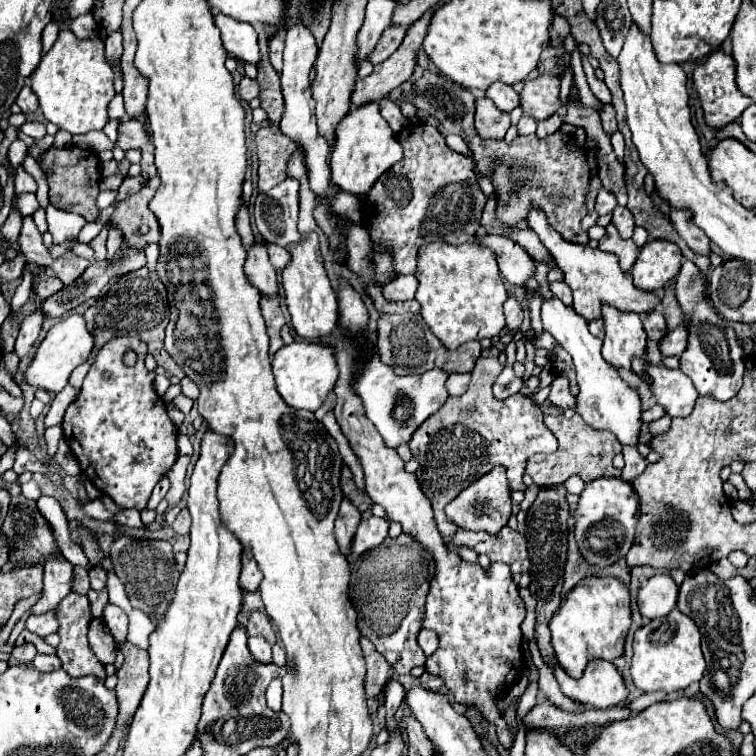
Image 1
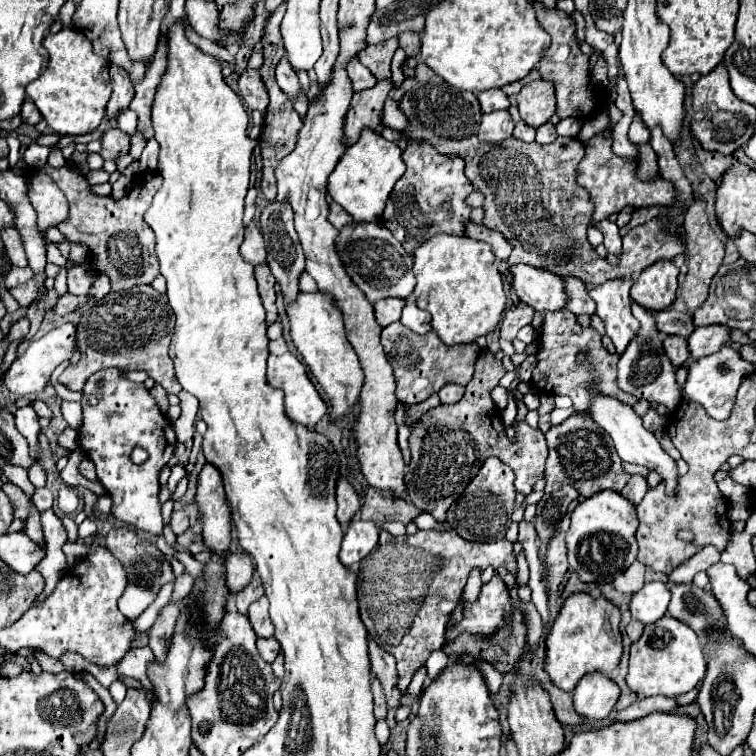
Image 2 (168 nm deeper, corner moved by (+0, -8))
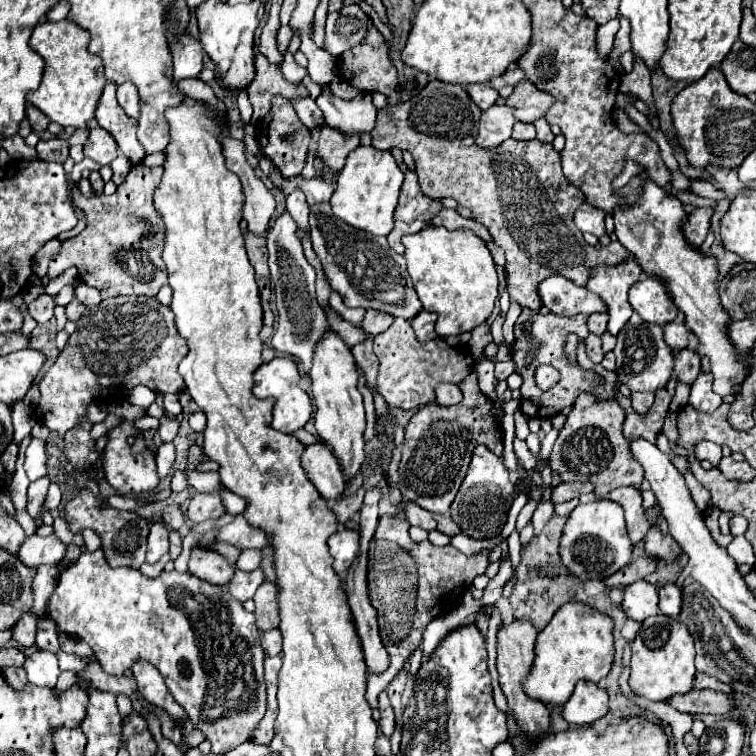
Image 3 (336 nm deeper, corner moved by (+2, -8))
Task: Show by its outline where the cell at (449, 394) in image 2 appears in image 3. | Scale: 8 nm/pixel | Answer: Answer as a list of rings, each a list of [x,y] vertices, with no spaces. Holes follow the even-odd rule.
[[[439,384],[435,388],[437,392],[437,404],[439,406],[451,406],[451,404],[459,404],[461,398],[463,398],[463,392],[457,384]]]

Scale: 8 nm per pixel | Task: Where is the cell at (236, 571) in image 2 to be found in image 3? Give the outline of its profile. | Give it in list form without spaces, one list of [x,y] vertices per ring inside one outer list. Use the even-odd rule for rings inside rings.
[[[199,546],[193,548],[191,560],[189,560],[189,572],[195,574],[201,580],[207,580],[209,584],[225,586],[233,578],[235,566],[217,552],[207,552]]]

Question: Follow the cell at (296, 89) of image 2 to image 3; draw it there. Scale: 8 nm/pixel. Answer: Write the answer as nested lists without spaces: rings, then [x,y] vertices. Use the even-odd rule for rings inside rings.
[[[297,96],[297,98],[291,100],[291,104],[293,104],[299,120],[305,126],[313,128],[313,126],[323,122],[323,114],[321,114],[321,110],[317,108],[317,104],[315,104],[315,100],[311,96]]]

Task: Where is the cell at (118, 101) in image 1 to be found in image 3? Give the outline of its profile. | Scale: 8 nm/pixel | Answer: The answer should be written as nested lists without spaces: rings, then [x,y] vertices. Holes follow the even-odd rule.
[[[51,138],[51,140],[39,140],[37,144],[37,154],[39,156],[51,156],[49,160],[55,158],[55,162],[65,162],[65,158],[69,156],[69,142],[67,140],[59,140],[59,138]]]

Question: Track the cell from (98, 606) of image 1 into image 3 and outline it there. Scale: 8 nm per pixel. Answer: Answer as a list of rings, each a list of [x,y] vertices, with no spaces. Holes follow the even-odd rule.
[[[101,546],[95,552],[81,552],[79,560],[61,572],[59,582],[45,604],[45,612],[35,614],[27,610],[13,626],[11,640],[23,648],[31,648],[41,618],[53,620],[59,634],[85,640],[107,674],[121,676],[139,658],[151,662],[161,672],[169,692],[187,712],[193,726],[211,742],[213,754],[225,754],[251,740],[253,730],[265,716],[267,688],[263,674],[265,654],[259,640],[261,632],[255,626],[255,616],[245,612],[243,606],[231,598],[227,586],[213,586],[197,576],[189,576],[189,572],[179,574],[173,570],[161,572],[157,578],[147,578],[135,568],[113,568]]]

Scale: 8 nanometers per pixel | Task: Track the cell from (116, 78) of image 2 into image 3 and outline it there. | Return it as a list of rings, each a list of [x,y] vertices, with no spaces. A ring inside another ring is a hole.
[[[107,82],[101,102],[97,106],[95,118],[97,118],[97,124],[115,138],[115,142],[119,144],[119,150],[135,166],[135,164],[141,164],[141,160],[145,158],[145,152],[137,142],[137,122],[125,114],[115,94],[117,94],[117,84]]]

